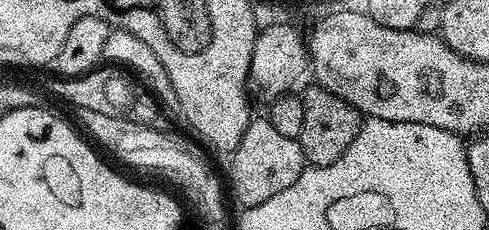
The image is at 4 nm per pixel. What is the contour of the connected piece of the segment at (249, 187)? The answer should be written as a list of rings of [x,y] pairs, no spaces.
[[[253,118],[248,121],[242,134],[242,142],[230,154],[232,165],[228,168],[228,176],[232,179],[232,192],[236,200],[244,208],[253,208],[266,198],[274,198],[274,194],[282,194],[286,186],[294,186],[304,173],[306,161],[304,151],[297,138],[286,138],[266,118]]]

